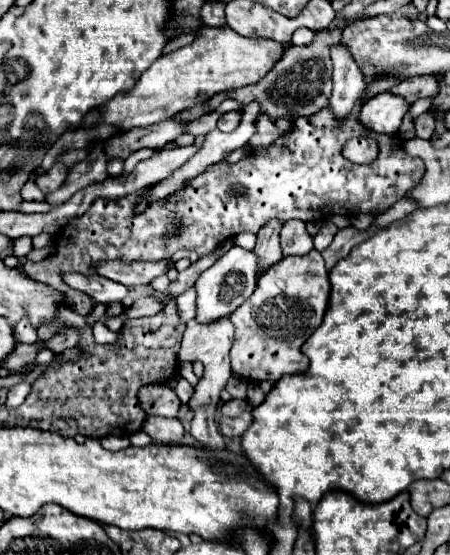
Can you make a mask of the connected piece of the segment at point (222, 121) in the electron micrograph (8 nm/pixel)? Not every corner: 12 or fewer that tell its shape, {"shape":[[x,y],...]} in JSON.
{"shape":[[239,110],[219,118],[219,130],[231,132],[239,126]]}

